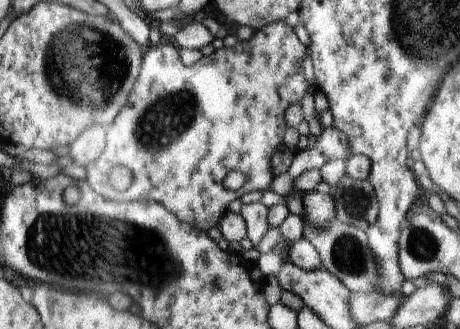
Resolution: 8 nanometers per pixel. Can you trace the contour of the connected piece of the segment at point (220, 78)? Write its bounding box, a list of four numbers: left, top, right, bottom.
[86,21,309,232]

